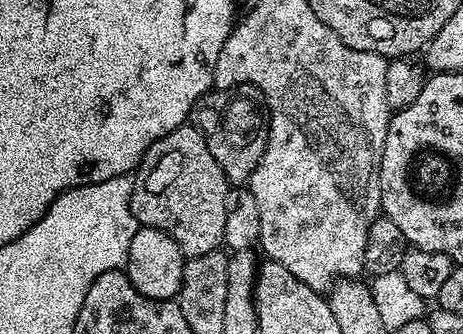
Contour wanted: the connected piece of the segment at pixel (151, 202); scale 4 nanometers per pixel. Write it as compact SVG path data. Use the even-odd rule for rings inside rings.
M183 125L172 129L162 139L156 140L142 157L134 175L134 192L130 198L130 211L135 221L143 227L160 229L180 245L182 254L187 259L200 257L204 253L212 253L223 246L224 213L226 212L226 198L231 184L226 182L224 169L212 157L207 136L201 135L191 125Z

